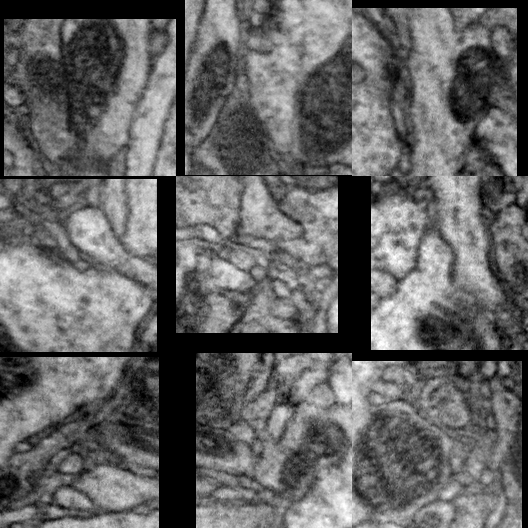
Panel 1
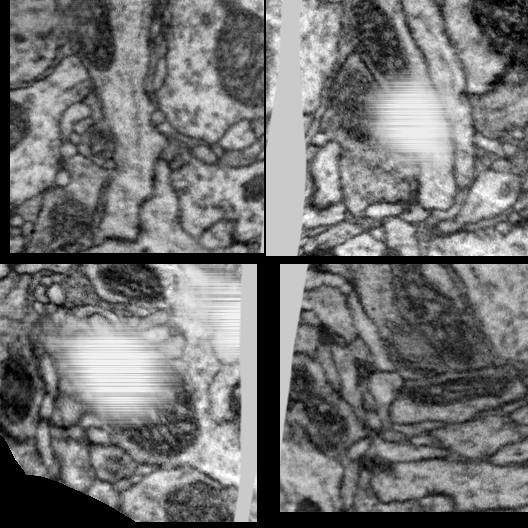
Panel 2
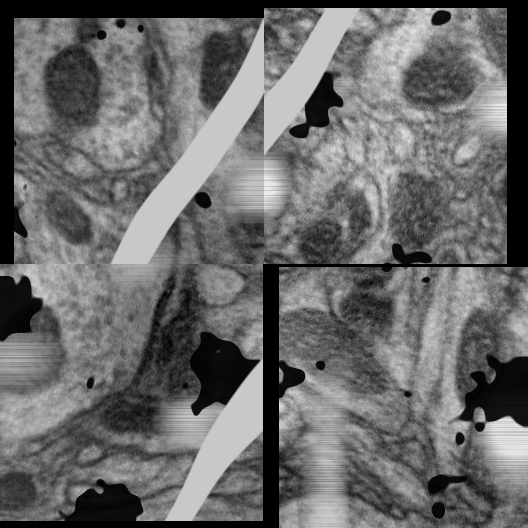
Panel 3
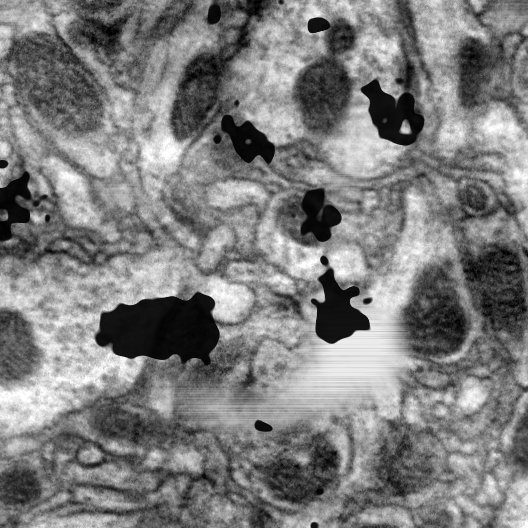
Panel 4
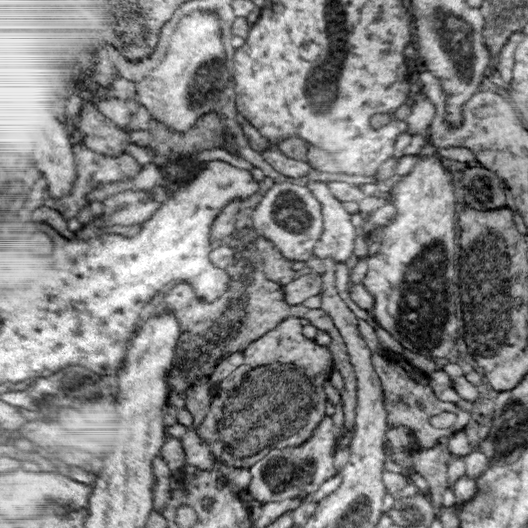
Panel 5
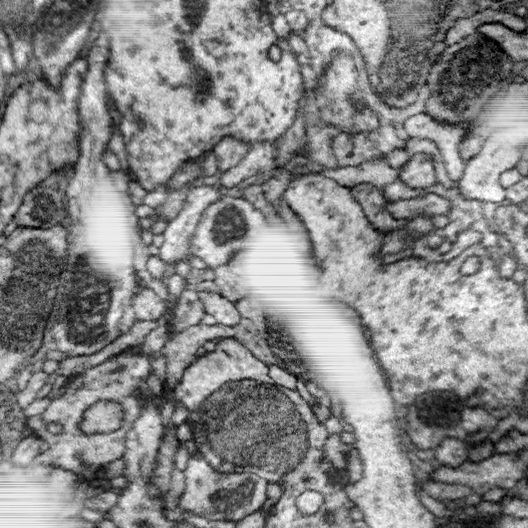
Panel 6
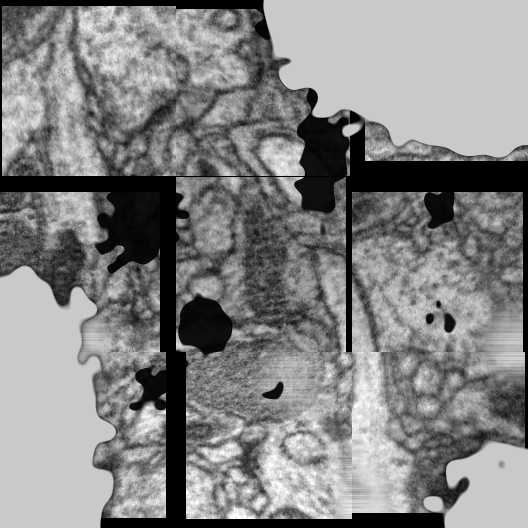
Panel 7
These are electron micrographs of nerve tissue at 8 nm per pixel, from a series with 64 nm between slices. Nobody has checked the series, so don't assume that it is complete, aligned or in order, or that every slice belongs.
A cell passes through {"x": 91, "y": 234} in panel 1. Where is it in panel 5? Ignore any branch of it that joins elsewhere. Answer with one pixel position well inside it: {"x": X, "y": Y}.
{"x": 51, "y": 154}

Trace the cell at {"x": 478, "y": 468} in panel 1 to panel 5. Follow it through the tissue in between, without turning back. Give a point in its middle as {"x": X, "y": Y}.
{"x": 433, "y": 465}

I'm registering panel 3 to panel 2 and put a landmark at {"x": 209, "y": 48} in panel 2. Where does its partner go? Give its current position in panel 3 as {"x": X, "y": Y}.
{"x": 106, "y": 83}

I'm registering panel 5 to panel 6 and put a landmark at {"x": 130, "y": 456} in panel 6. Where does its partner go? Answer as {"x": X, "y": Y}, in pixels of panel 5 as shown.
{"x": 378, "y": 433}

